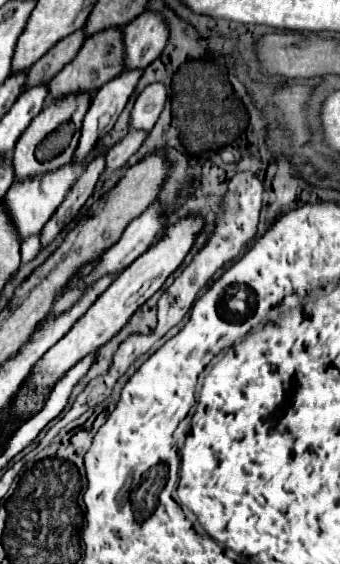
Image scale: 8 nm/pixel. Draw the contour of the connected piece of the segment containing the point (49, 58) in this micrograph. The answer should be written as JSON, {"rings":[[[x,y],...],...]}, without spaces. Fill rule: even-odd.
{"rings":[[[82,30],[60,40],[36,64],[32,64],[32,68],[28,70],[28,80],[26,80],[24,88],[28,88],[28,84],[40,84],[40,80],[52,80],[52,76],[56,76],[56,72],[60,72],[78,54],[82,44],[84,44]]]}

